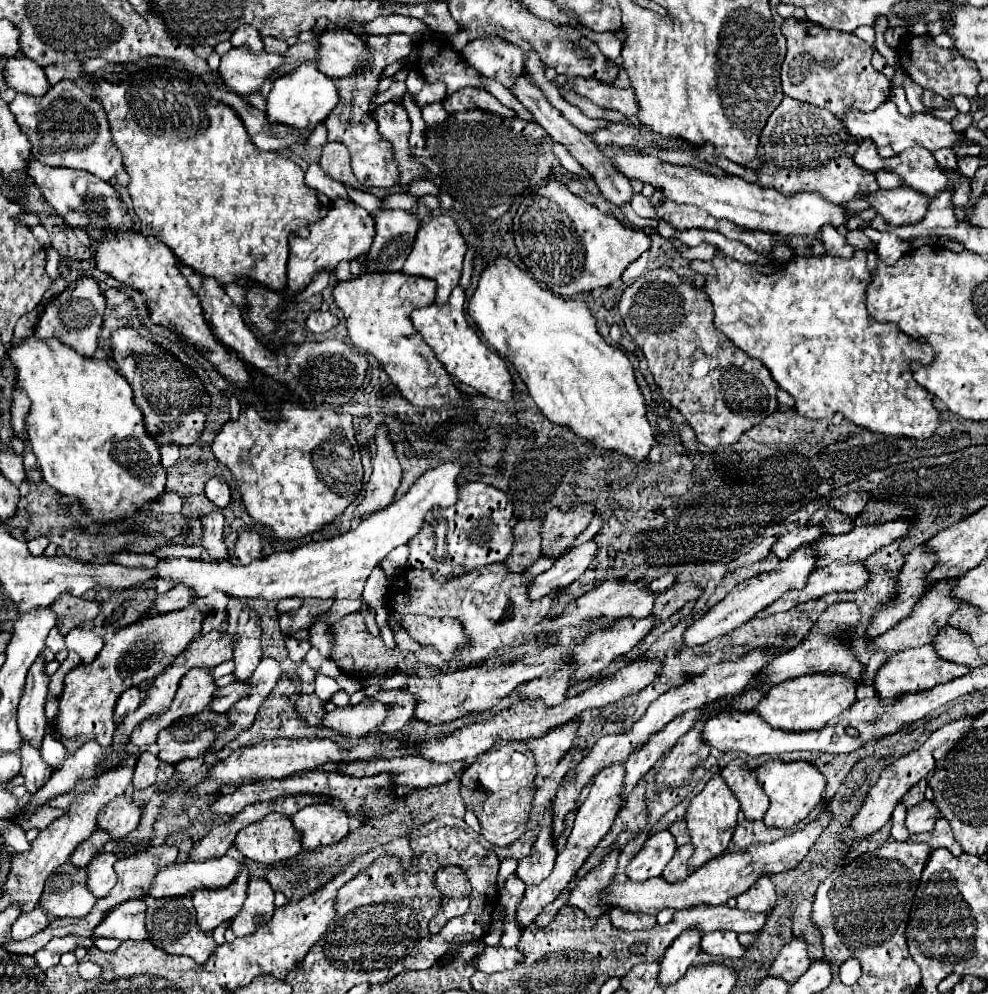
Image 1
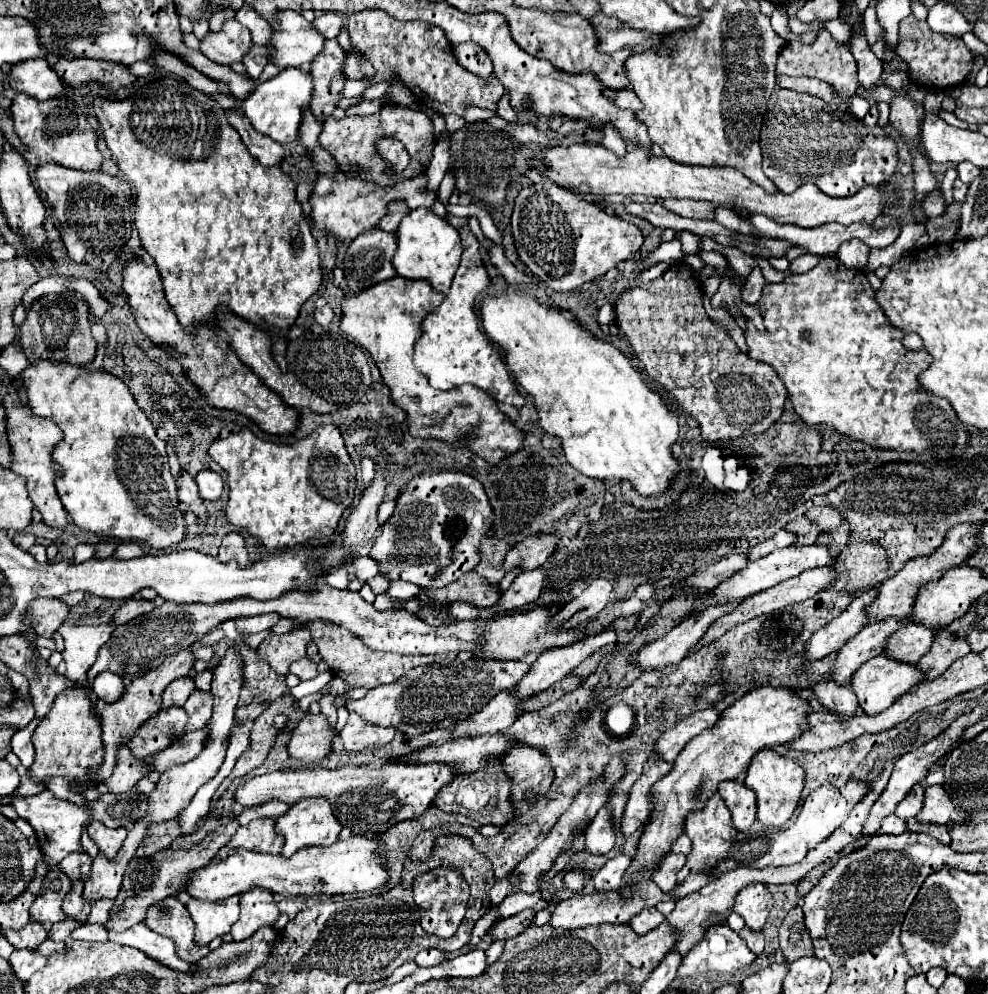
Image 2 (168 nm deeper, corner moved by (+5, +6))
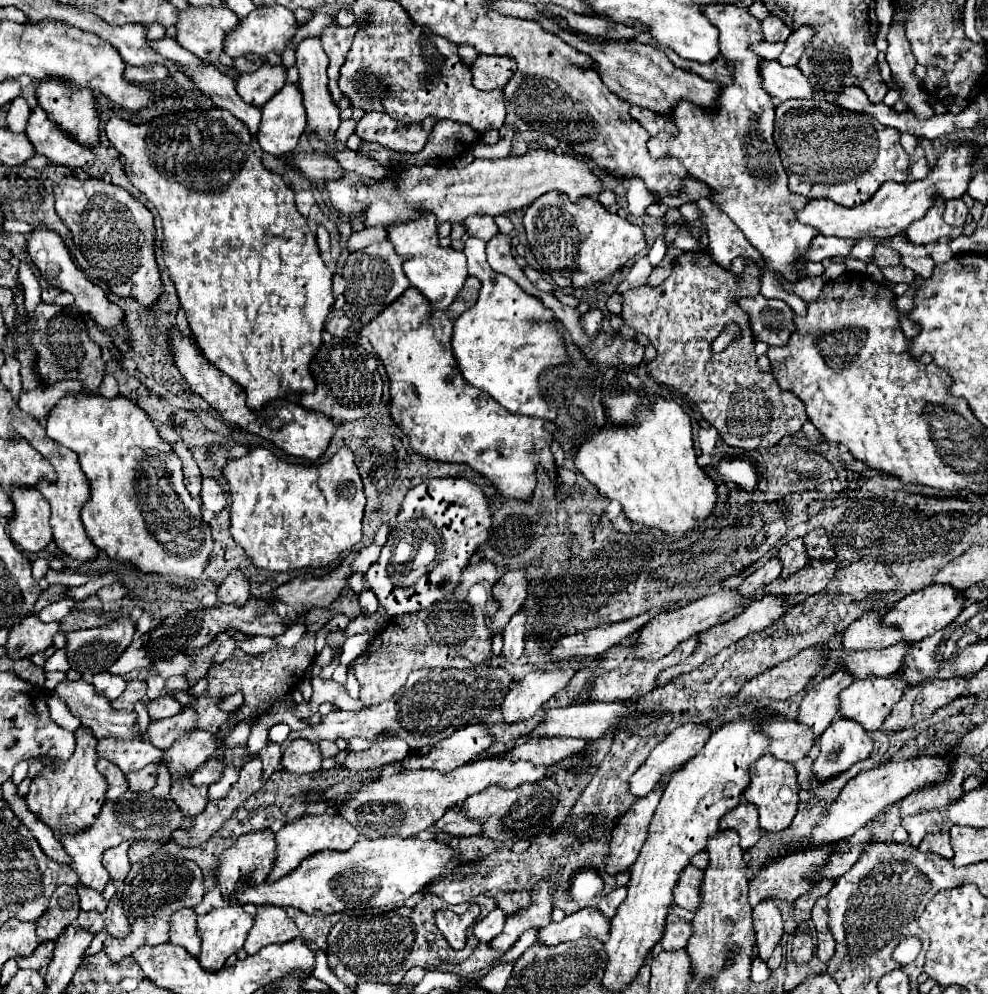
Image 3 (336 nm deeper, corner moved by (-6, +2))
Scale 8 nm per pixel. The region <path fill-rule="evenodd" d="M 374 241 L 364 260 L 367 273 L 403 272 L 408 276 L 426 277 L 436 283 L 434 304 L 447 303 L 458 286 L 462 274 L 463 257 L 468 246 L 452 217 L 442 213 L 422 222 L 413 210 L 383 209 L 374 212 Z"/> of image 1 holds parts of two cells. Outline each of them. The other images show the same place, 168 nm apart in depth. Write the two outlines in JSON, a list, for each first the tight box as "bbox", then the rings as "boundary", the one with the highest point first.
[{"bbox":[364,209,422,273],"boundary":[[[383,209],[373,216],[376,233],[364,257],[367,273],[402,272],[422,221],[413,210]]]},{"bbox":[402,213,468,304],"boundary":[[[442,213],[433,217],[430,221],[422,222],[416,233],[411,253],[408,253],[402,272],[408,276],[426,277],[436,283],[434,304],[447,303],[451,292],[458,286],[462,274],[463,257],[468,246],[465,244],[458,228],[458,224],[452,217]]]}]

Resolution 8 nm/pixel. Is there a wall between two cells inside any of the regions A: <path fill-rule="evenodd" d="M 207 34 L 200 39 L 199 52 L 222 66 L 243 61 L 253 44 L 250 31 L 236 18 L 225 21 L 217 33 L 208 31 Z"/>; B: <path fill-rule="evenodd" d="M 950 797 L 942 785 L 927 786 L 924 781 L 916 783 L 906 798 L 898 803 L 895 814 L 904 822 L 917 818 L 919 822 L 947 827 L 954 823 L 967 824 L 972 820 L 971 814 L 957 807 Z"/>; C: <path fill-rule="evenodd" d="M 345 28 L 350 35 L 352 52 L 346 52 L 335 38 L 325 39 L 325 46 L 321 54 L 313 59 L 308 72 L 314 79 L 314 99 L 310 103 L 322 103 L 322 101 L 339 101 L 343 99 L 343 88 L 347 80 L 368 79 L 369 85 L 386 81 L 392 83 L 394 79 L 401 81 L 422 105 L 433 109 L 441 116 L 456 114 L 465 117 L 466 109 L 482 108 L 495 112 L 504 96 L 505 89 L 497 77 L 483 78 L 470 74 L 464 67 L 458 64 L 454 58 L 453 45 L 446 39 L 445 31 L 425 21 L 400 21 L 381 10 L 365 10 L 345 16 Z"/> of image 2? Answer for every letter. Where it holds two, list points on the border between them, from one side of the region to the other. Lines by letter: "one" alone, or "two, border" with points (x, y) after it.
A: one
B: two, border (927, 786), (924, 790), (921, 810), (917, 817)
C: two, border (346, 52), (341, 70), (347, 79)

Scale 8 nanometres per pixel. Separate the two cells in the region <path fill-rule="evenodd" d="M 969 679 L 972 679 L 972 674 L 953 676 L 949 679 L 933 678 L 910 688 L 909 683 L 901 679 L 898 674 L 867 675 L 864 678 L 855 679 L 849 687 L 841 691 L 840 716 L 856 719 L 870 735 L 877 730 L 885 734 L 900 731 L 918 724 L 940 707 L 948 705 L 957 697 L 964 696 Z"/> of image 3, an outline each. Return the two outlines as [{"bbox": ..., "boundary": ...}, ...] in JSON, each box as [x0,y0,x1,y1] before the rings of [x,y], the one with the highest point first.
[{"bbox":[840,674,910,735],"boundary":[[[898,674],[887,676],[867,675],[864,678],[855,679],[849,687],[846,687],[840,693],[840,716],[847,717],[847,719],[856,719],[871,735],[872,732],[880,730],[883,722],[893,710],[893,706],[896,705],[908,688],[910,688],[909,683],[901,679]]]},{"bbox":[880,674,972,734],"boundary":[[[972,674],[949,679],[933,678],[906,689],[906,693],[893,706],[893,710],[883,722],[880,731],[888,734],[918,724],[940,707],[964,696],[969,679],[972,679]]]}]

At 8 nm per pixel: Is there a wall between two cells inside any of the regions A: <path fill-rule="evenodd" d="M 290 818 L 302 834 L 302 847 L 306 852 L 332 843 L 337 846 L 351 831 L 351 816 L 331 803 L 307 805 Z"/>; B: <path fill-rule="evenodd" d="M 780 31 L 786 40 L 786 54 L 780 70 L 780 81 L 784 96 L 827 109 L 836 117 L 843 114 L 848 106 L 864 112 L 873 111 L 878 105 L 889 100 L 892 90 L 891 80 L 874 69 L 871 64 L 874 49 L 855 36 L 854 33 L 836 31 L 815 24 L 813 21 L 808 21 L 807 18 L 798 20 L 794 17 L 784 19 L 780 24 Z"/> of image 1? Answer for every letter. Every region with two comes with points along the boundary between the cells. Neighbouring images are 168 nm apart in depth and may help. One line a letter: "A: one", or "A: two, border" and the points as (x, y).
A: one
B: one

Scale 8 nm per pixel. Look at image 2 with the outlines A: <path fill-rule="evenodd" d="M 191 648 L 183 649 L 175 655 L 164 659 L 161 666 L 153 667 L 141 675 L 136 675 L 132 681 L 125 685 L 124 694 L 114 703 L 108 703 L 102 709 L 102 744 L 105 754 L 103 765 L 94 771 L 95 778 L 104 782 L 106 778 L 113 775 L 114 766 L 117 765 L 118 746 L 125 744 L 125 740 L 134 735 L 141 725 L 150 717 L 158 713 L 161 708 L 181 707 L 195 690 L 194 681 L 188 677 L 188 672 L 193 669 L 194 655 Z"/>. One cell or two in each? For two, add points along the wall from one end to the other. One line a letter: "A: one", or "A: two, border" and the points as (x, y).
A: two, border (186, 676), (179, 676), (174, 679), (161, 692), (162, 707)

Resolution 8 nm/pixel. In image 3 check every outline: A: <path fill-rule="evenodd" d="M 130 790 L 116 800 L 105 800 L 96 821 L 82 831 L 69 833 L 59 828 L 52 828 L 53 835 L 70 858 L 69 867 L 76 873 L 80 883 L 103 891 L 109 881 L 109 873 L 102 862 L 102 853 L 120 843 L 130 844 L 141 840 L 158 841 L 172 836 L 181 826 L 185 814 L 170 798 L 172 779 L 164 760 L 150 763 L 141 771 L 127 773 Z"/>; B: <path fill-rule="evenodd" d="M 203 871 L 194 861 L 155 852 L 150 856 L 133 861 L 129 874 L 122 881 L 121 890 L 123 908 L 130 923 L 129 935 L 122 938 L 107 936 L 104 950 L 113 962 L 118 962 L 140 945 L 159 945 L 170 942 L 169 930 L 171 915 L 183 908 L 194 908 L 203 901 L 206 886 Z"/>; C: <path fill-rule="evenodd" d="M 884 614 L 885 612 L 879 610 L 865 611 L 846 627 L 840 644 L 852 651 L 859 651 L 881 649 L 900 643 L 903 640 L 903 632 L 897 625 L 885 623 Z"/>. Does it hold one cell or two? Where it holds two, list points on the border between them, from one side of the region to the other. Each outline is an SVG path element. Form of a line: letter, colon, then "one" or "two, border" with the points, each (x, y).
A: two, border (163, 765), (157, 770), (156, 783), (148, 791), (129, 790)
B: one
C: one

